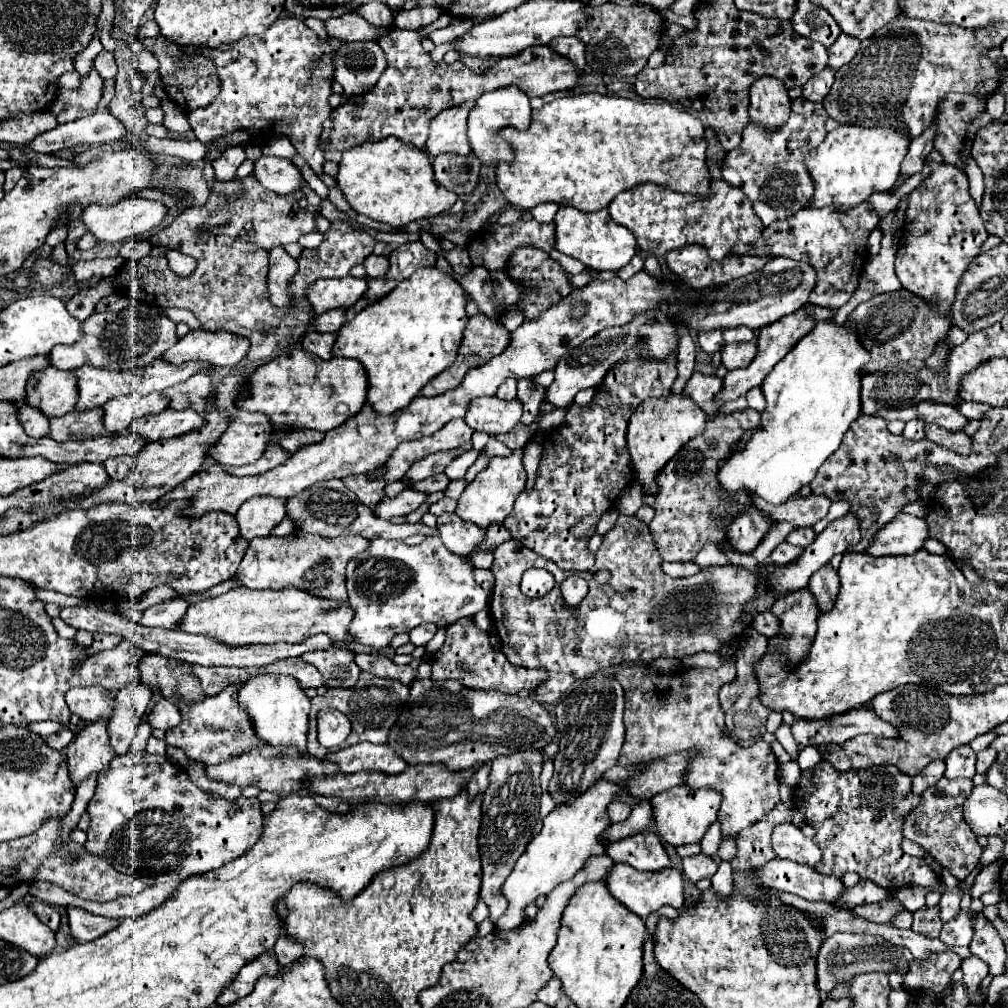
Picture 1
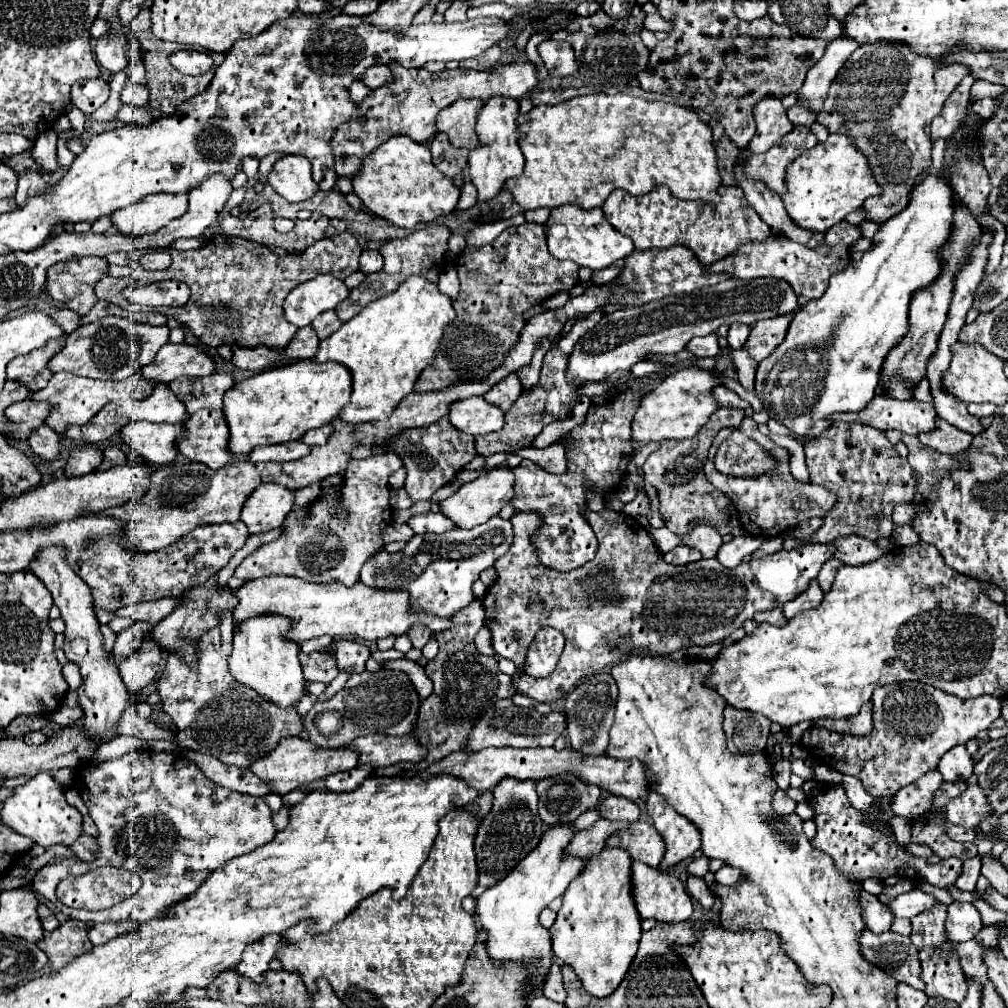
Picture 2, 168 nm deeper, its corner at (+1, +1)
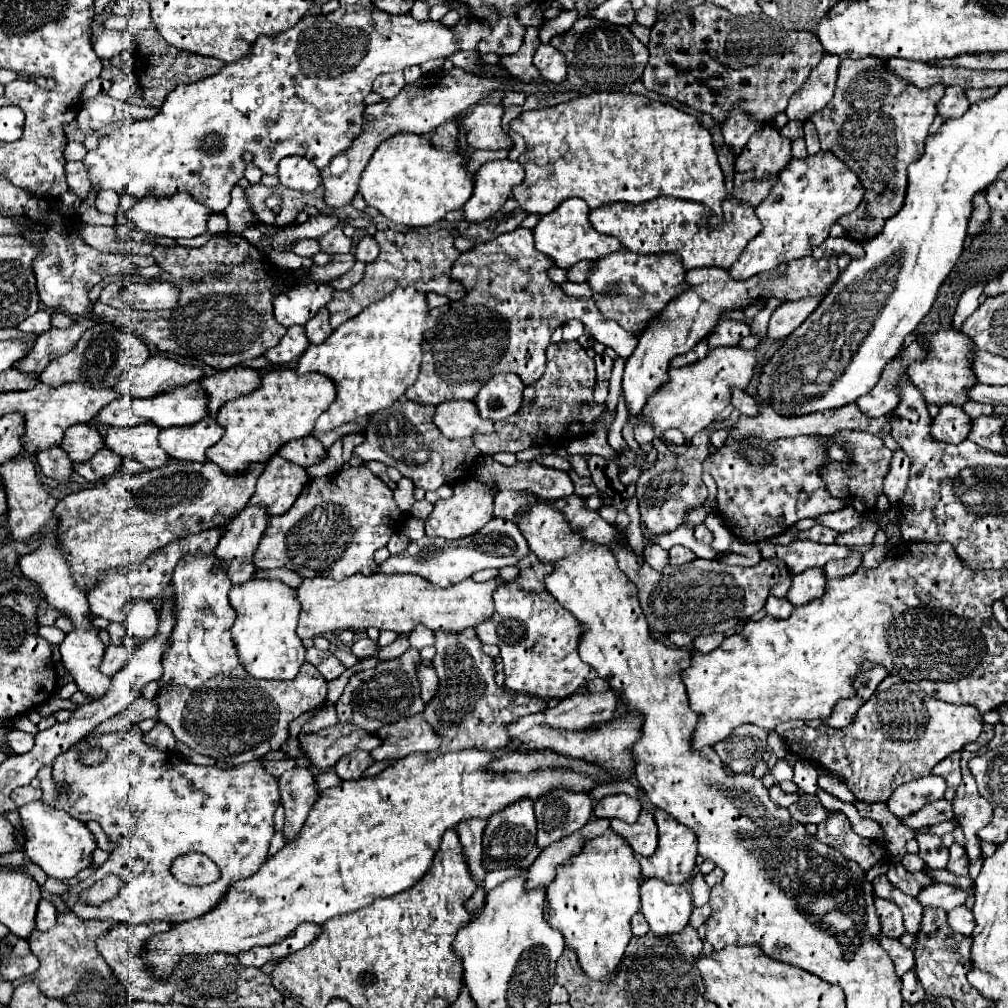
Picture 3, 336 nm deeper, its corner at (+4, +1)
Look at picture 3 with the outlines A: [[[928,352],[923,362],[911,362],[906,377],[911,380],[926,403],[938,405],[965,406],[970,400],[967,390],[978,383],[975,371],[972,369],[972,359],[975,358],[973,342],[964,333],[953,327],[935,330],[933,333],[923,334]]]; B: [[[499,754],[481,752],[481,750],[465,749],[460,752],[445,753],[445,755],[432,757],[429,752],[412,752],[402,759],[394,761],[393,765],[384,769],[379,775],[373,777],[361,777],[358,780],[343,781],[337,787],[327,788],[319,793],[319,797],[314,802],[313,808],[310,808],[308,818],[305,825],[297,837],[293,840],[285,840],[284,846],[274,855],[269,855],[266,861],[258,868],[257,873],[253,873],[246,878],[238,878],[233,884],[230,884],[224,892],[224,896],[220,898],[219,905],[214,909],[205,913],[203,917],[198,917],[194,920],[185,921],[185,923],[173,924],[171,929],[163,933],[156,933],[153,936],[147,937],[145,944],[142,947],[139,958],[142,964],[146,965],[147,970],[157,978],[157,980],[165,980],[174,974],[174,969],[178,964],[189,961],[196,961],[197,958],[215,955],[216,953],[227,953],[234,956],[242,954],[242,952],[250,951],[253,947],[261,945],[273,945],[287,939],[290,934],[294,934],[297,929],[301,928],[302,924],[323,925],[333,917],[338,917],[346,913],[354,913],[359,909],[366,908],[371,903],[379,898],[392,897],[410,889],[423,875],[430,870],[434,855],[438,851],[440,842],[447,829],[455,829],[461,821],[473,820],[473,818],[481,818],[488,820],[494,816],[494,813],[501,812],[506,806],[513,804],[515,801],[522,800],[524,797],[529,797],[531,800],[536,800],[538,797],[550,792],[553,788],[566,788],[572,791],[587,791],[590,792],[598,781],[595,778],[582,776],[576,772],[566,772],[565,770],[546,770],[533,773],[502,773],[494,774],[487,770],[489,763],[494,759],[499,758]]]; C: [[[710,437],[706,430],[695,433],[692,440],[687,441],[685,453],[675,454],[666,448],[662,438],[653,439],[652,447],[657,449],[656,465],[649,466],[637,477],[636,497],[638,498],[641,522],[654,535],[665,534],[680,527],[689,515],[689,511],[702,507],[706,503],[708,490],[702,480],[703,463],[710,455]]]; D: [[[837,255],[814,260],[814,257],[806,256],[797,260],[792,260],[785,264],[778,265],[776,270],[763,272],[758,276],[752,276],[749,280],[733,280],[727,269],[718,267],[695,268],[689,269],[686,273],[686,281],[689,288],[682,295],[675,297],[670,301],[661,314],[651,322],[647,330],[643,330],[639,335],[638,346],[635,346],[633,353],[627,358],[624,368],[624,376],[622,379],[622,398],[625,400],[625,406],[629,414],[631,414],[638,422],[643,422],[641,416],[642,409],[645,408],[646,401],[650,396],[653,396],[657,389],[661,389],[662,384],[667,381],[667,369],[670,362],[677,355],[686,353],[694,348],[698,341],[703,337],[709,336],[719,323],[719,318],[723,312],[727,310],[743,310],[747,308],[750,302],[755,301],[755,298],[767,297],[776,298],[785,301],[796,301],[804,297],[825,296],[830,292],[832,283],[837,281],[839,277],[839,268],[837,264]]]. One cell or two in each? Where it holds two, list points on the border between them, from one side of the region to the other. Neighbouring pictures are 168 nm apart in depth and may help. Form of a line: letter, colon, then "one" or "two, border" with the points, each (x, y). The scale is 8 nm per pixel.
A: one
B: one
C: one
D: one

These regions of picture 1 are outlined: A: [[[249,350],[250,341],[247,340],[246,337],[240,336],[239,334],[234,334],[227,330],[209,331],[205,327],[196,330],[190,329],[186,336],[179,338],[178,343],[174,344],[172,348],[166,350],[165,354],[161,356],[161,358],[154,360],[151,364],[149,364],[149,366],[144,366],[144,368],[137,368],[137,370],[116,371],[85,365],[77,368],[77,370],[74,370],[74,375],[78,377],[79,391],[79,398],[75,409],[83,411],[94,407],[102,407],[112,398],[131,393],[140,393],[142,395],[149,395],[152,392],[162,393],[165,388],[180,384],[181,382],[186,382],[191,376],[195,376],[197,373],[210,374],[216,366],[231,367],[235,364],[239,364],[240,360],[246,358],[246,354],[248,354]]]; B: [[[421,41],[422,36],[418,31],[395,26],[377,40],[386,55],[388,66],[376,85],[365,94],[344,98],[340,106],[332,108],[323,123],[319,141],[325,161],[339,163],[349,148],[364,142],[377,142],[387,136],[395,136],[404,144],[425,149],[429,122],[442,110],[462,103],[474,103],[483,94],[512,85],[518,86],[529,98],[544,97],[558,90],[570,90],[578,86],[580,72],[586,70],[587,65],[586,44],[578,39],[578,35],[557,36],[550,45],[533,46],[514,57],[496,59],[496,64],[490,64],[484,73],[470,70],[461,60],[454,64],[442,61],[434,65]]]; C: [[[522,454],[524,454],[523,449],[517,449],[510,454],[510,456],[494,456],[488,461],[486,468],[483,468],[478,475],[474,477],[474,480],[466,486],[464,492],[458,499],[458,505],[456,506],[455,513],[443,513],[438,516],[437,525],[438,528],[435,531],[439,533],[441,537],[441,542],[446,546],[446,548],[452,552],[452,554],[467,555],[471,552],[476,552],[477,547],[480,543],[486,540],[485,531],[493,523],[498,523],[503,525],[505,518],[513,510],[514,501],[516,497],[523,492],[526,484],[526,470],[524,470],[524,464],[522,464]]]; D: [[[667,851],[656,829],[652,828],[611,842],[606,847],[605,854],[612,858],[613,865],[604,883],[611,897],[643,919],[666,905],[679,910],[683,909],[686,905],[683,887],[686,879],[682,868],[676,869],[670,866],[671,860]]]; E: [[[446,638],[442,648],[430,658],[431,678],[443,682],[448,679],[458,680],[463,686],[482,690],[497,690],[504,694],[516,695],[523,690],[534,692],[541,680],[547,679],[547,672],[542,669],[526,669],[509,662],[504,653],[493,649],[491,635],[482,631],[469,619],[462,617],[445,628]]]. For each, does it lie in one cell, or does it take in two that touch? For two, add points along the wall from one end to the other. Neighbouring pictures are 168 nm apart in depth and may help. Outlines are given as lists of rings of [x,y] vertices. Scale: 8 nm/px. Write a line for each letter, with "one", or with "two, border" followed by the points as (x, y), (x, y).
A: two, border (161, 356), (163, 359), (176, 364), (188, 360), (202, 360), (215, 366)
B: two, border (550, 45), (557, 53), (567, 57), (580, 71)
C: two, border (455, 513), (470, 521), (485, 530)
D: two, border (613, 863), (629, 863), (637, 869), (647, 871), (670, 867)
E: one

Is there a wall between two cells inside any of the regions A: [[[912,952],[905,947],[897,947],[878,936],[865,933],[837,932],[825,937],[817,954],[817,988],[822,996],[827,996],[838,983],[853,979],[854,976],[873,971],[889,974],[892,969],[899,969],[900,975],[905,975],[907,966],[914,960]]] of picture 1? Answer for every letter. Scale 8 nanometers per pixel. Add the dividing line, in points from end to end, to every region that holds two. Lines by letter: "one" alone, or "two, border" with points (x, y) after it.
A: one

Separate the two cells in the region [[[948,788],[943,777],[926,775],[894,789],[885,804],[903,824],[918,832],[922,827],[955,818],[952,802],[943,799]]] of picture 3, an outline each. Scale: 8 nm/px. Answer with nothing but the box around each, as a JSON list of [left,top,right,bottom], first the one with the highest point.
[[885,774,948,820],[901,798,955,832]]

